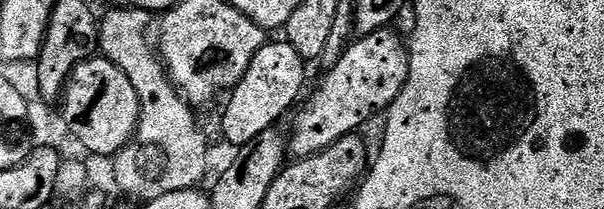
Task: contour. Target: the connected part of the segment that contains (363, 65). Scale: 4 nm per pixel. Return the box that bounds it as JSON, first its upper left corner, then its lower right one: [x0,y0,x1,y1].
[289,27,409,160]

